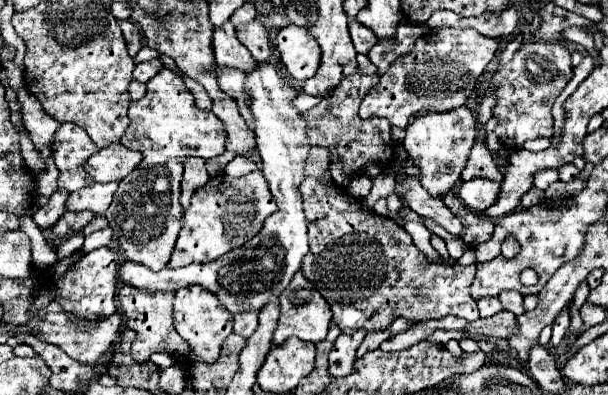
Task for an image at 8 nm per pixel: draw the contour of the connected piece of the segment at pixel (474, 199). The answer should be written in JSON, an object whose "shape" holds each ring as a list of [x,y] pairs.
{"shape":[[[470,179],[470,181],[462,183],[458,195],[460,195],[460,199],[464,201],[466,207],[482,213],[484,209],[494,205],[494,201],[498,199],[498,193],[500,193],[500,183],[498,181]]]}

